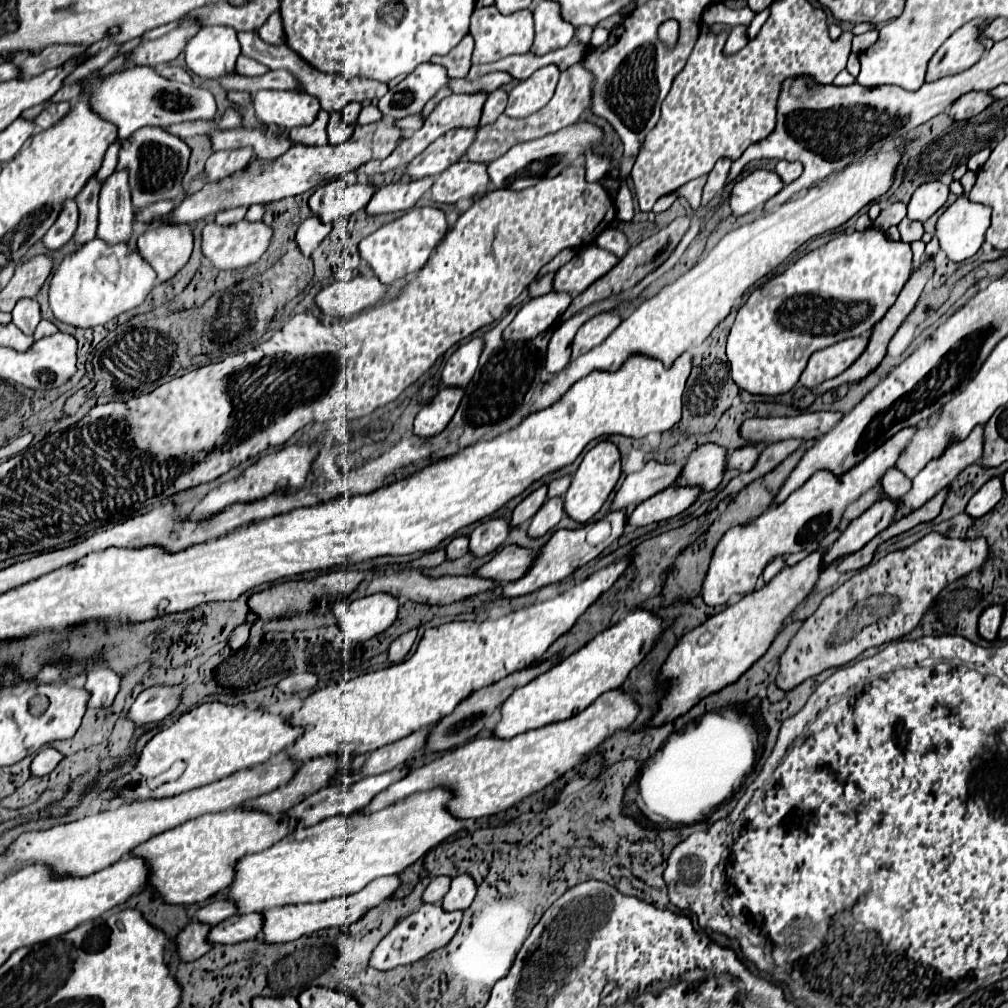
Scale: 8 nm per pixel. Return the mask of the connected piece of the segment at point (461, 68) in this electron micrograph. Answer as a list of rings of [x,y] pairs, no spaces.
[[[467,33],[457,47],[453,47],[447,55],[435,55],[431,61],[445,65],[449,71],[449,77],[465,77],[471,67],[471,51],[473,51],[473,39],[471,33]]]

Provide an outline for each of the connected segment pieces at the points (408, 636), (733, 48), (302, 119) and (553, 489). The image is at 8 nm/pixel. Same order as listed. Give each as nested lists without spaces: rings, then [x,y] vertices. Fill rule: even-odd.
[[[411,629],[411,631],[403,633],[401,637],[397,637],[397,639],[391,643],[391,647],[389,647],[389,661],[391,661],[391,663],[403,661],[403,659],[407,657],[407,653],[409,653],[415,637],[417,637],[417,629]]]
[[[739,25],[739,27],[733,27],[727,43],[725,43],[725,49],[723,53],[725,55],[733,55],[737,51],[741,51],[745,45],[747,45],[747,35],[743,35],[743,31],[747,31],[747,25]]]
[[[263,89],[253,95],[255,117],[283,129],[311,125],[319,113],[319,101],[307,93]]]
[[[565,475],[565,477],[559,477],[559,479],[553,479],[553,481],[549,483],[549,495],[547,495],[547,497],[565,495],[565,491],[569,489],[569,483],[571,483],[571,475]]]

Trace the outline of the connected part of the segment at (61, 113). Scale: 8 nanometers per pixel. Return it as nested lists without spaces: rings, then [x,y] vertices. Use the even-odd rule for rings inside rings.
[[[63,101],[63,103],[47,103],[45,109],[41,111],[41,115],[37,115],[35,125],[39,125],[39,129],[49,129],[49,127],[57,125],[59,119],[63,119],[69,111],[71,111],[71,103],[69,101]]]

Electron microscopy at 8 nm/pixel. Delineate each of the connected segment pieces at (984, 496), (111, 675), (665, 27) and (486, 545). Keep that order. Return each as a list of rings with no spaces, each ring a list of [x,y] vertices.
[[[991,477],[967,503],[967,513],[971,517],[983,517],[987,511],[991,511],[997,501],[1003,497],[1003,481],[1001,477]]]
[[[97,667],[87,673],[85,689],[91,691],[89,707],[107,707],[119,691],[119,675],[109,667]]]
[[[670,19],[665,21],[658,29],[659,39],[669,48],[673,48],[679,36],[679,23]]]
[[[497,517],[497,519],[485,519],[481,521],[473,531],[471,531],[471,543],[469,549],[481,557],[487,555],[491,551],[495,551],[509,535],[511,531],[511,523],[509,519]]]

